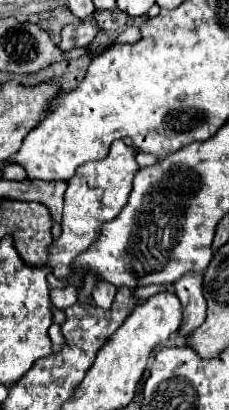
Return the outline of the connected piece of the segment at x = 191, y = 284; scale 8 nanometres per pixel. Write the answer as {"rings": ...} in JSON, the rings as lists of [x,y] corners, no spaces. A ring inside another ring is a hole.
{"rings":[[[187,272],[183,274],[183,278],[179,278],[173,288],[177,298],[181,300],[183,306],[183,326],[179,336],[187,336],[191,330],[195,330],[195,326],[199,326],[205,318],[205,298],[203,298],[203,288],[201,288],[201,272]]]}

